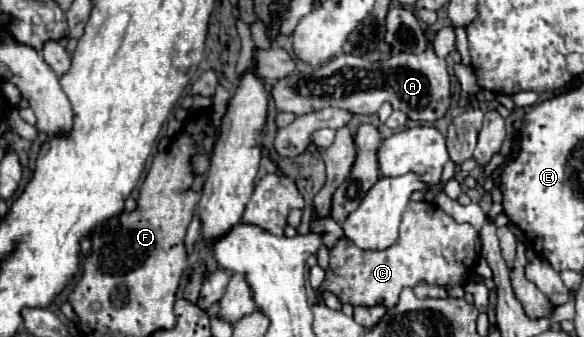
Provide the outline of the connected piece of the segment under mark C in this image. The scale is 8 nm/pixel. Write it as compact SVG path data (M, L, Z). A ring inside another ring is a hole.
M411 201L403 213L399 239L383 251L363 251L355 247L347 237L339 239L329 251L329 269L323 289L335 293L341 303L349 305L383 305L395 307L403 287L415 287L425 281L451 289L465 285L473 265L479 259L475 249L477 231L467 223L457 223L453 217L443 213L437 205L425 201Z

